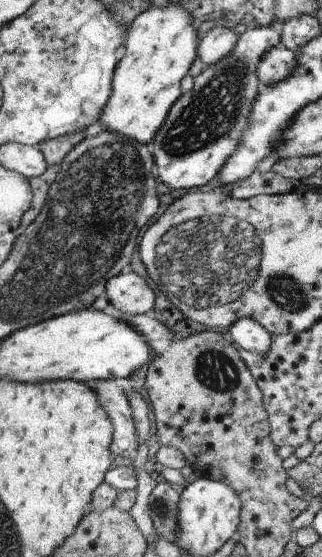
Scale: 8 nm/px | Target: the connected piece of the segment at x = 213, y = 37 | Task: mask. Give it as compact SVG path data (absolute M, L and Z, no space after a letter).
M217 24L207 32L197 47L198 57L206 66L217 63L235 47L239 35L235 35L229 28Z

